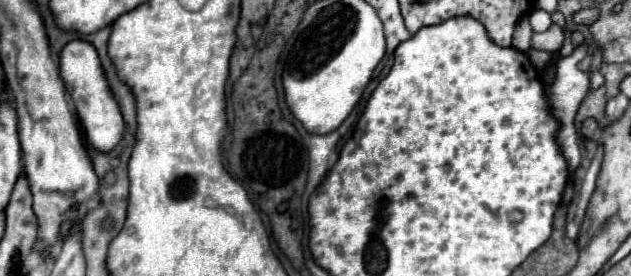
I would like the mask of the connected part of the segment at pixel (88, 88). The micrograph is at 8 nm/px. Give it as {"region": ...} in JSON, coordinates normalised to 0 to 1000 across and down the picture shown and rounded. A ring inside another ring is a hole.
{"region":[[[111,145],[95,188],[95,275],[101,290],[105,333],[114,348],[120,420],[130,449],[139,522],[152,551],[162,551],[162,558],[177,551],[184,536],[184,522],[193,507],[197,435],[193,435],[190,391],[174,333],[174,312],[168,297],[168,275],[162,261],[162,239],[158,239],[149,167],[133,145]]]}

